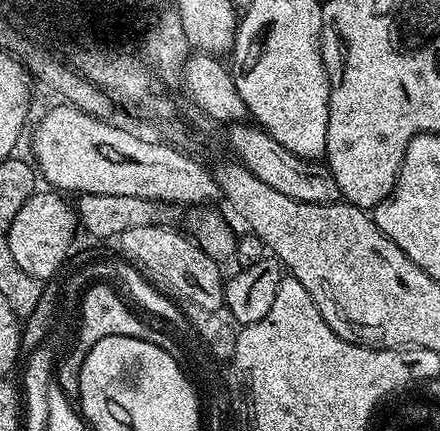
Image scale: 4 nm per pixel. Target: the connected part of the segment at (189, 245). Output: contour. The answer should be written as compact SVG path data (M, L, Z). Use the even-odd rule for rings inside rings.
M160 223L151 225L137 226L137 228L129 228L119 236L119 243L125 253L126 259L133 264L143 277L151 282L157 280L163 286L167 286L171 292L184 292L187 300L197 302L197 306L205 306L205 310L213 310L219 312L224 307L224 283L225 273L223 274L220 261L209 258L209 254L205 254L205 250L199 247L194 239L188 235L181 236L179 233L167 228L161 227Z

